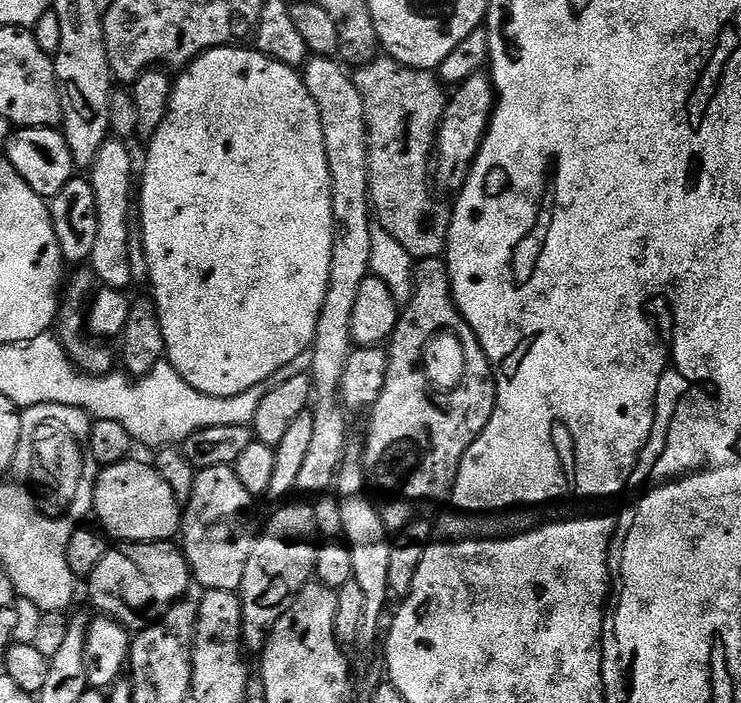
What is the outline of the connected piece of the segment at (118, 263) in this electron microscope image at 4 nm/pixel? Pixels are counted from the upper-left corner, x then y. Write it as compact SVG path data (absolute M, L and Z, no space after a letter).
M115 138L105 140L104 145L98 150L90 169L90 179L94 186L94 203L98 205L98 235L94 241L94 250L90 267L92 275L104 288L128 290L133 287L129 263L129 227L127 219L130 210L134 207L134 176L132 180L132 156L128 153L129 145L125 141Z

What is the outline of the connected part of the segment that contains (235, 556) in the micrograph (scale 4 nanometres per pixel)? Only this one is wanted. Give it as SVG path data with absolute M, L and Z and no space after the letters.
M210 466L201 468L193 478L193 490L187 504L182 508L182 551L188 561L190 576L201 584L204 590L226 590L239 593L244 567L248 561L250 535L248 536L248 511L254 504L254 497L242 482L238 482L238 474L232 466Z

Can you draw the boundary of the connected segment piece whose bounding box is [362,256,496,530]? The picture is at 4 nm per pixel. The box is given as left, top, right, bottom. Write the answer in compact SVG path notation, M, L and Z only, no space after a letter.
M431 256L425 260L416 260L412 269L412 296L408 303L403 305L400 317L396 323L396 329L392 331L386 344L388 353L388 369L384 372L384 385L373 402L368 420L368 433L364 436L364 448L362 447L362 459L364 461L364 479L367 487L376 491L374 503L380 509L380 517L385 528L399 530L414 519L417 519L419 510L423 504L431 500L440 500L449 495L452 483L456 480L456 471L460 468L460 459L464 451L472 445L482 434L486 422L490 422L492 411L496 405L496 386L492 375L492 366L489 364L482 346L475 340L468 342L468 370L466 370L466 382L460 388L464 380L464 360L462 360L462 372L458 380L450 386L438 384L426 368L426 350L428 346L444 336L444 330L434 330L442 324L458 326L464 319L452 301L452 283L448 277L448 265L440 256Z

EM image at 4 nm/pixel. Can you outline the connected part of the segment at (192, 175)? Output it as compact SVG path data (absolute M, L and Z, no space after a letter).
M248 46L211 48L209 52L197 56L175 77L166 114L156 127L155 134L147 141L144 177L138 180L141 232L144 235L146 262L149 263L147 283L152 284L150 296L162 326L164 355L167 363L172 364L174 370L178 370L178 374L194 386L194 390L214 398L230 398L234 394L242 394L242 390L261 387L265 383L263 380L271 381L278 370L288 367L294 358L305 355L311 349L330 282L334 218L330 170L318 106L314 106L314 98L310 98L310 90L306 90L304 77L297 69L271 60L251 47L244 47Z

